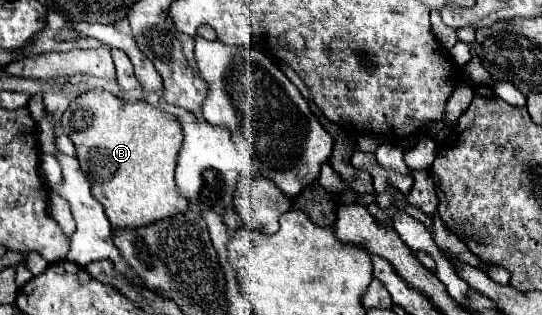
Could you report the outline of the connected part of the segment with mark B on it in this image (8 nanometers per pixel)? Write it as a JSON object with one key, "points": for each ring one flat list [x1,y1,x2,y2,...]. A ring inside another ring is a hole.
{"points":[[89,91,77,97,69,109,61,117,61,125,65,135,75,145,75,157,79,161,81,171,91,181,91,193,97,201,101,201,105,215,111,223,111,229,139,229,151,225,161,219,169,219,187,209,187,201,175,193,175,167,177,155,183,145,183,133,175,117,165,115,163,111,147,105,145,101,129,103,107,91],[151,153,171,153,171,161,165,157,157,157]]}

